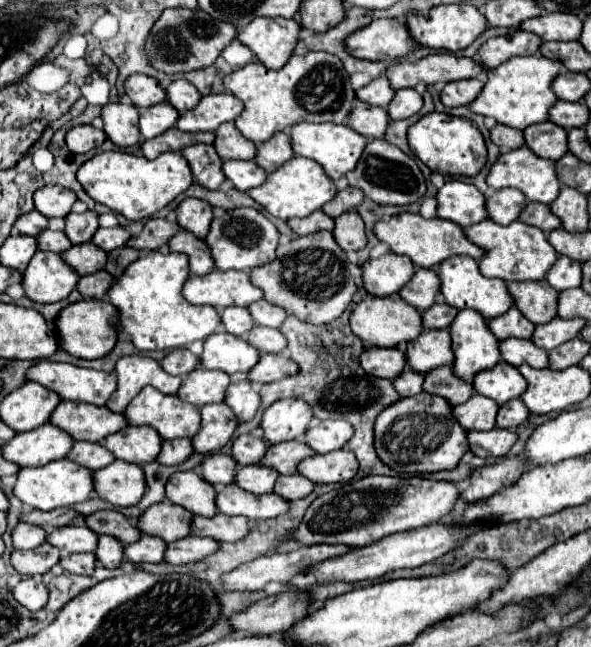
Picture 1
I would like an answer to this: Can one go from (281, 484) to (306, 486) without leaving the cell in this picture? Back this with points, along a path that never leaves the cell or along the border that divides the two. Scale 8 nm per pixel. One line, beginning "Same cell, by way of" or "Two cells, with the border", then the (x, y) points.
Same cell, by way of (293, 489)

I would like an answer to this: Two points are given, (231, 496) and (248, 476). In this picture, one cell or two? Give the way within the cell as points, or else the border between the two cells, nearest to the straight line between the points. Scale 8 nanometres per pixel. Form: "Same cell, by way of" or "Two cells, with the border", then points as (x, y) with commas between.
Two cells, with the border (234, 482), (235, 486), (241, 487), (242, 489), (244, 489), (244, 491), (254, 493), (254, 495), (263, 495), (264, 493), (273, 492)

